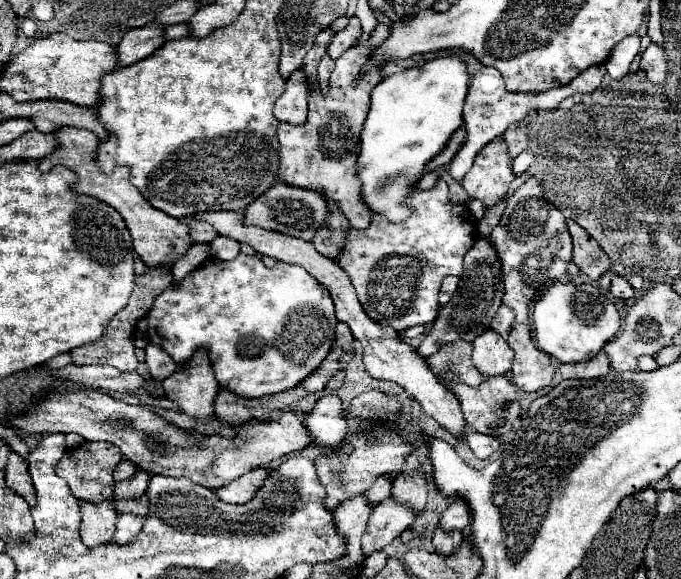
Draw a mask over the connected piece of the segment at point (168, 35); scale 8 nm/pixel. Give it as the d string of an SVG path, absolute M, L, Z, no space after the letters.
M176 24L176 26L168 26L164 30L164 38L166 40L174 40L174 38L182 38L188 36L188 26L186 24Z

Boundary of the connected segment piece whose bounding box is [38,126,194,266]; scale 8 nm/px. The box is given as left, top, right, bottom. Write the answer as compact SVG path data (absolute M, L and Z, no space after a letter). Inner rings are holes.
M66 126L66 128L58 128L54 132L54 138L58 142L56 150L50 152L48 156L40 158L38 168L42 172L46 172L58 164L64 164L66 168L74 170L78 176L78 186L80 186L82 194L104 200L106 204L110 204L112 208L116 208L124 216L124 222L126 222L126 226L132 234L132 240L134 240L134 250L146 264L170 264L172 266L176 262L176 258L180 258L186 252L186 248L194 242L188 236L188 226L180 220L174 220L174 218L158 212L150 204L146 204L146 200L142 198L138 188L134 188L130 184L130 170L128 168L116 168L112 172L112 176L104 176L98 170L98 166L94 164L94 152L96 152L100 140L92 132Z

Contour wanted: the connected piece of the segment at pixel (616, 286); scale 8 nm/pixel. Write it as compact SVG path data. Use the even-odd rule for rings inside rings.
M614 274L612 284L610 284L610 292L612 292L616 298L624 298L624 300L628 300L628 298L634 296L634 288L632 288L630 282L628 282L624 276L620 276L620 274Z

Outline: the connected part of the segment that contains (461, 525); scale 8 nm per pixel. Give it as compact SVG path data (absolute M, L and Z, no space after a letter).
M456 500L456 502L452 502L452 504L444 510L438 526L440 526L444 532L464 530L464 528L470 524L468 520L470 520L470 514L468 514L466 504L464 504L462 500Z

